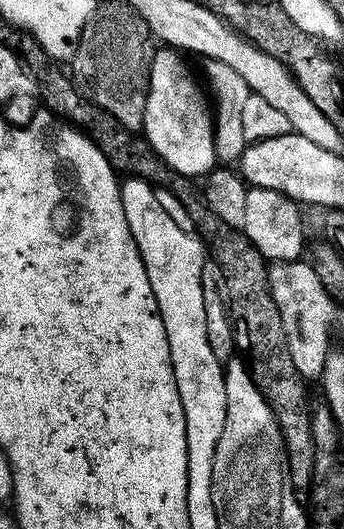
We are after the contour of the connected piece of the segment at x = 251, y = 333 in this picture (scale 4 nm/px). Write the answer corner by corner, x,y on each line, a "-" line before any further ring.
23,38
25,39
21,42
20,53
35,83
35,90
37,86
42,100
45,101
42,102
44,109
84,130
86,136
103,152
103,156
107,156
114,170
125,176
144,178
150,184
171,191
187,208
187,212
191,212
191,220
195,220
197,234
205,244
208,257
221,273
221,285
229,308
229,321
233,323
236,349
247,359
247,369
257,386
257,393
264,396
265,405
271,408
281,429
281,438
285,442
285,459
289,462
289,479
294,487
308,487
309,478
313,475
311,401
309,402
309,394
305,391
306,379
302,378
295,364
291,364
291,352
287,352
283,320
279,320
279,308
275,308
275,300
269,287
267,259
245,235
244,229
225,224
205,202
198,187
196,190
188,177
177,174
169,167
140,133
123,128
123,124
119,124
119,120
115,120
111,112
99,108
85,97
72,77
66,71
64,74
60,70
62,67
45,54
34,38

